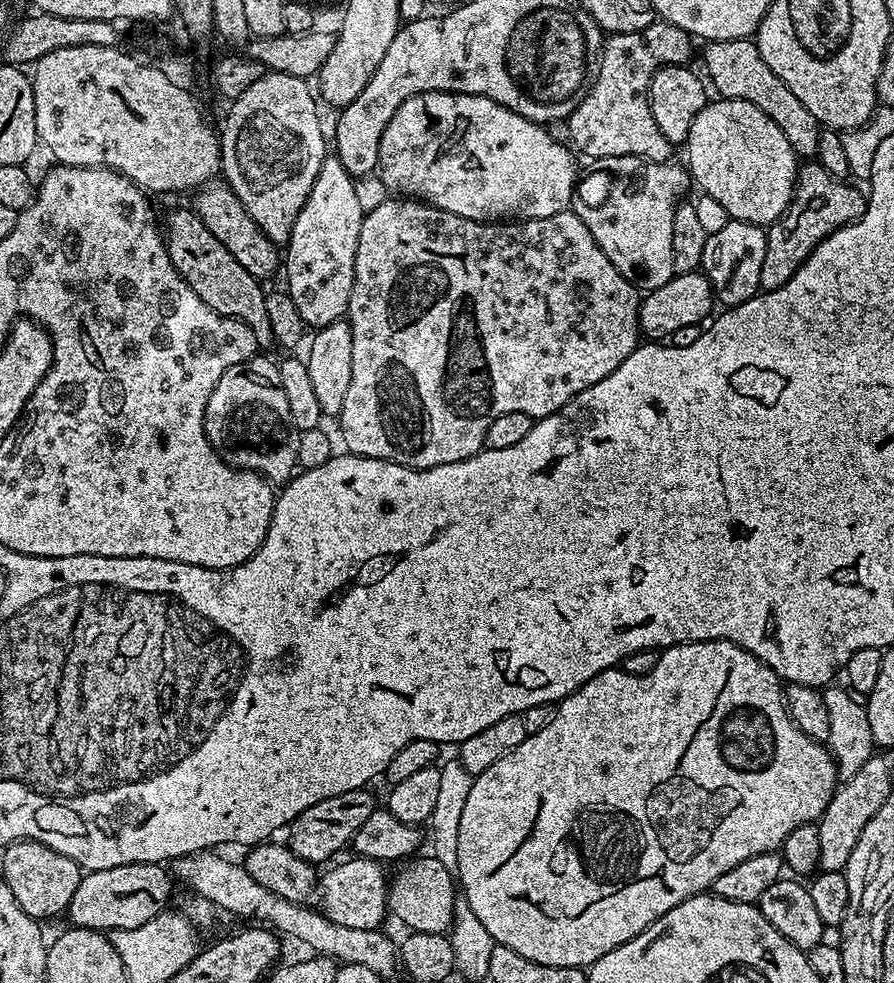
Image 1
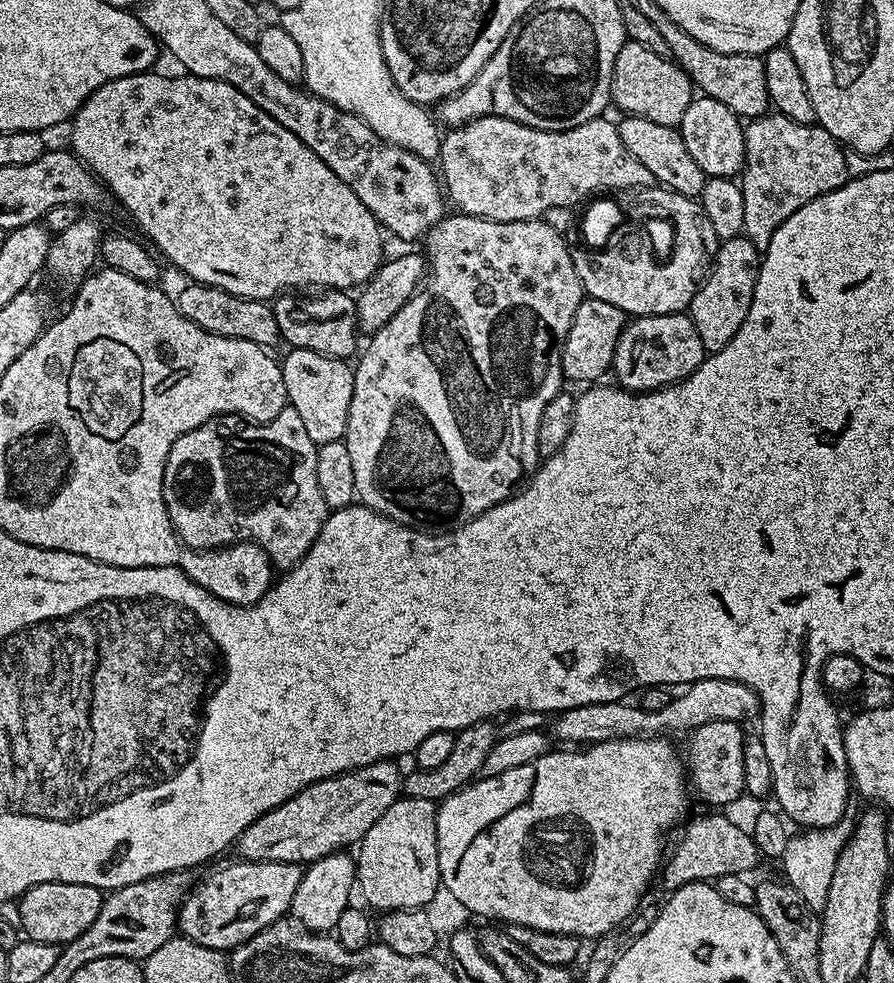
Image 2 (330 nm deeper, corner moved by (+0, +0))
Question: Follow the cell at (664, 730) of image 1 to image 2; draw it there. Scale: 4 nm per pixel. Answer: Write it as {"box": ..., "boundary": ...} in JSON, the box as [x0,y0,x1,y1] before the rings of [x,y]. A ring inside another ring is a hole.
{"box":[436,736,690,938],"boundary":[[[635,736],[625,740],[598,742],[581,747],[579,750],[560,750],[564,752],[549,750],[533,764],[517,766],[514,770],[506,770],[497,776],[477,778],[464,788],[459,788],[452,796],[439,801],[436,809],[438,870],[441,885],[450,890],[468,908],[473,917],[485,916],[488,922],[504,920],[505,925],[521,924],[530,926],[534,930],[570,934],[581,938],[587,938],[587,936],[599,938],[619,929],[621,927],[619,924],[623,920],[628,920],[635,914],[640,899],[647,894],[648,887],[652,884],[652,879],[655,876],[657,879],[661,871],[662,857],[666,852],[664,835],[668,831],[671,833],[689,815],[687,812],[690,784],[686,779],[686,768],[682,763],[681,753],[679,756],[675,746],[668,740],[671,739]]]}

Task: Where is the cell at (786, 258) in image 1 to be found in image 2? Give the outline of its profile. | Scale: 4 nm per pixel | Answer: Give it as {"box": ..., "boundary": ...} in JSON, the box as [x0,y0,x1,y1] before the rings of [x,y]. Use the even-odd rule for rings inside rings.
{"box":[738,114,849,250],"boundary":[[[765,114],[749,119],[744,124],[744,166],[738,176],[742,190],[745,236],[754,247],[766,250],[770,246],[770,238],[774,238],[774,230],[794,214],[794,210],[802,210],[806,202],[814,202],[822,194],[830,194],[830,190],[838,190],[849,174],[846,170],[845,149],[830,133],[819,124],[803,124],[779,114]]]}

